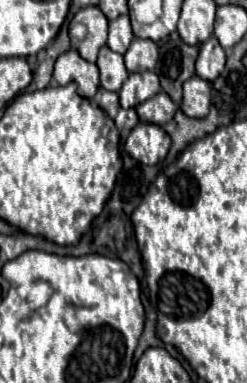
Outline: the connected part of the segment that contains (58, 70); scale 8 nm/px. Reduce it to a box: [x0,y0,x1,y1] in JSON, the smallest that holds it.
[54,49,100,99]

